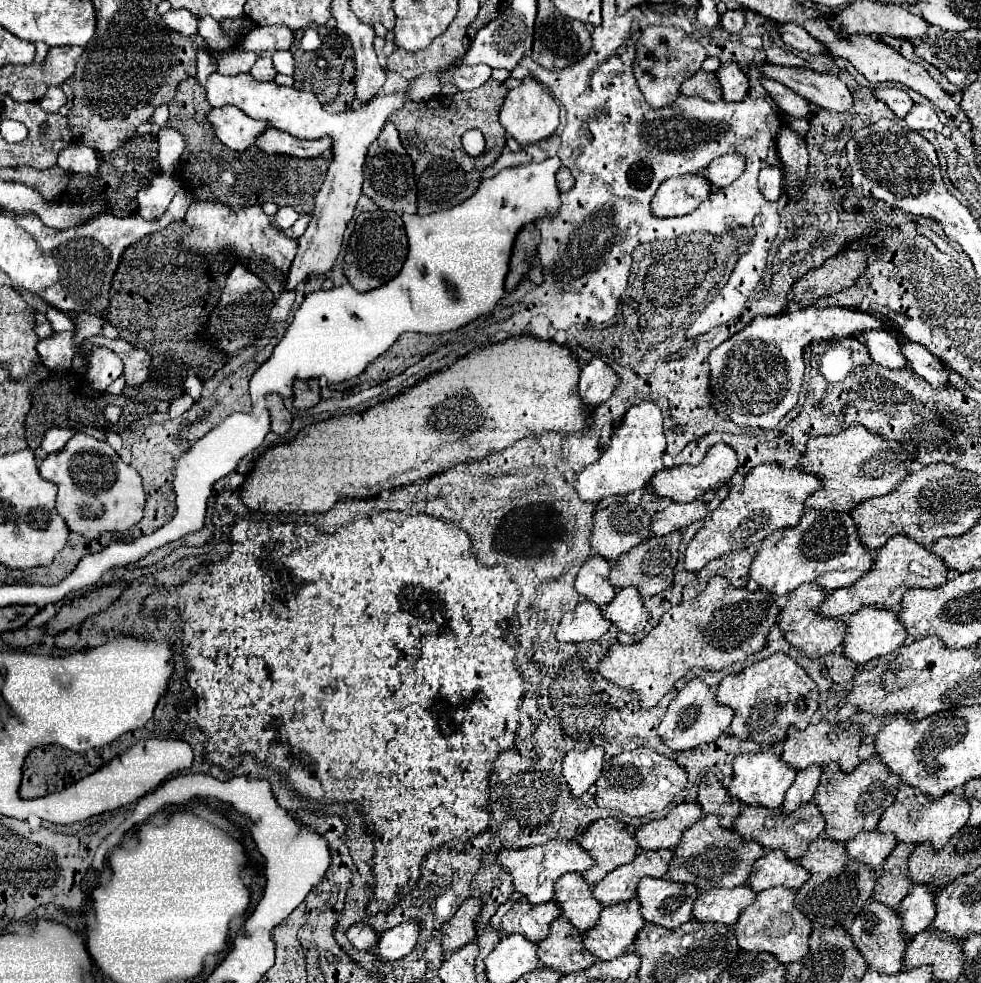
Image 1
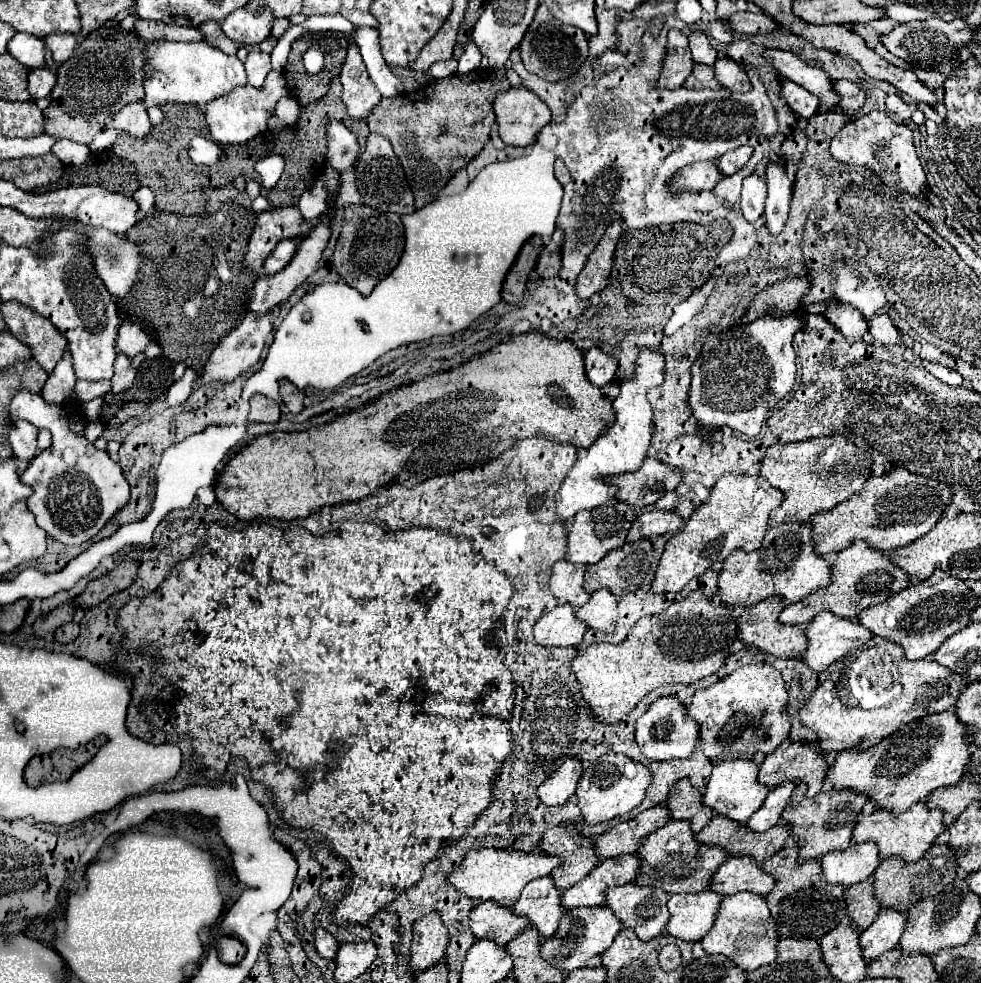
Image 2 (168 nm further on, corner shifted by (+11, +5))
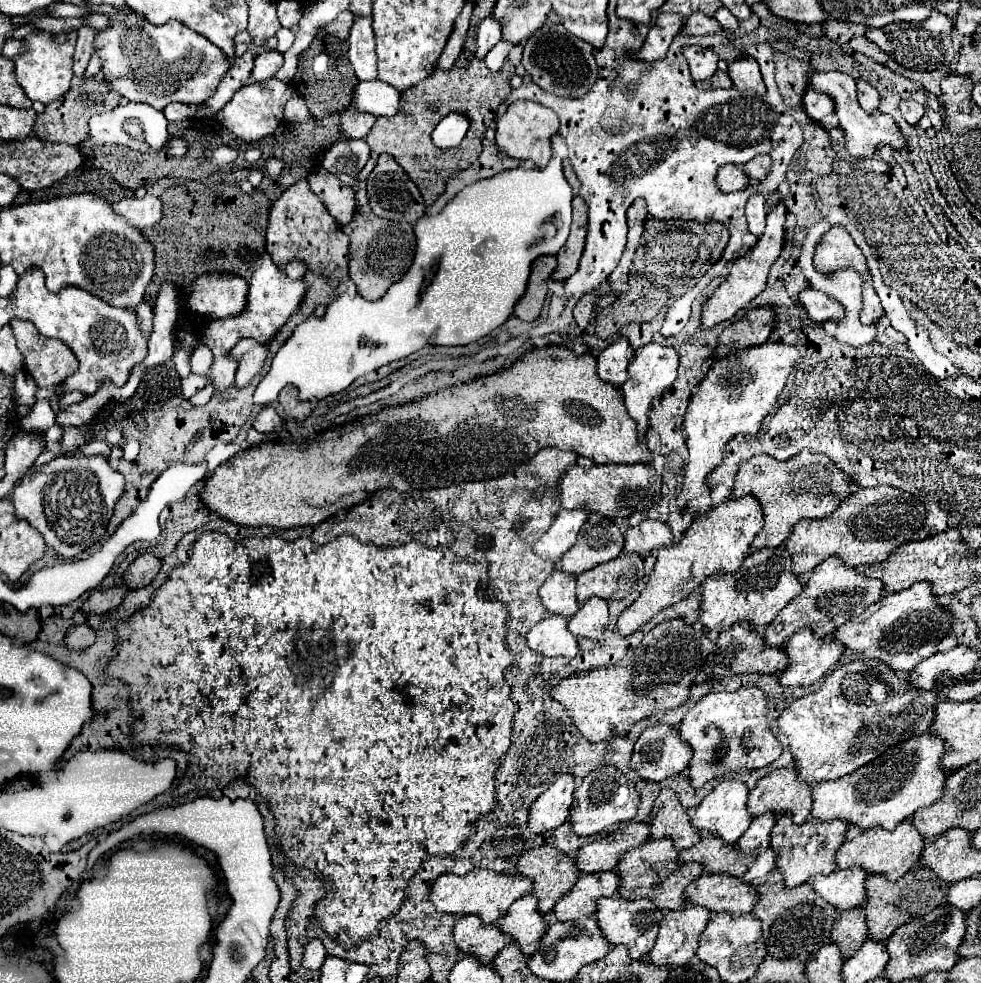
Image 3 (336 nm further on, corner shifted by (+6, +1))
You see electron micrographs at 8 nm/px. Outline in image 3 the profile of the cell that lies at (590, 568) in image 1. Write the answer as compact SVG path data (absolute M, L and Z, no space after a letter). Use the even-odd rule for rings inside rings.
M555 570L539 588L541 604L549 614L571 618L579 610L579 604L575 600L575 576Z

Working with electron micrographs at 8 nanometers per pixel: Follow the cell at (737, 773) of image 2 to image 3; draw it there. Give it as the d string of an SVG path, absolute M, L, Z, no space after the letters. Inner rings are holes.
M737 780L717 784L697 806L697 812L691 814L693 828L697 828L697 832L717 834L727 844L735 844L751 824L747 794L747 786Z

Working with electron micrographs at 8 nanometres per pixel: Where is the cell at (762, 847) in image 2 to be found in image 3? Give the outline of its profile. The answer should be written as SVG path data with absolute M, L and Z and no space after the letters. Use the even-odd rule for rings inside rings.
M707 834L693 848L679 852L679 862L699 862L707 874L725 874L725 876L743 876L747 868L755 862L751 856L743 856L735 846L725 844L715 834Z

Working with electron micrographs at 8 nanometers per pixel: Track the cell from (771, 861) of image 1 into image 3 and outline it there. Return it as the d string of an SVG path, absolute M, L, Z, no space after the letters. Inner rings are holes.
M703 874L691 882L683 892L687 904L703 906L709 912L727 912L731 916L749 914L755 906L755 888L731 876L709 876Z

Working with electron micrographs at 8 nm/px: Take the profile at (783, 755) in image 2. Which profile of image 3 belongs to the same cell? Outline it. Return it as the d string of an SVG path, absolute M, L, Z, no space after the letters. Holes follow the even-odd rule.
M795 768L773 770L749 792L747 808L753 818L765 812L775 816L791 814L795 824L805 824L811 810L811 788L797 780Z

